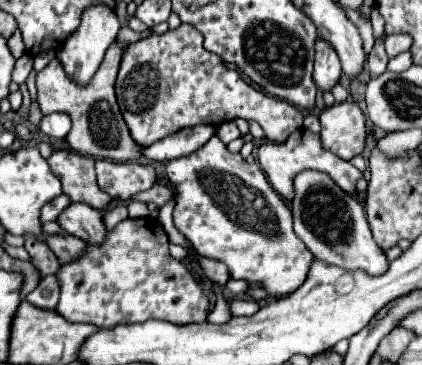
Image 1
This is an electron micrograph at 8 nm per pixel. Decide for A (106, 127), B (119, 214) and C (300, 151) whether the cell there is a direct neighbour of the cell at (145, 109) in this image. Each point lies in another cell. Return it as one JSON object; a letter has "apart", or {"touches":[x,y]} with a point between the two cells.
{"A":{"touches":[119,105]},"B":"apart","C":{"touches":[286,138]}}

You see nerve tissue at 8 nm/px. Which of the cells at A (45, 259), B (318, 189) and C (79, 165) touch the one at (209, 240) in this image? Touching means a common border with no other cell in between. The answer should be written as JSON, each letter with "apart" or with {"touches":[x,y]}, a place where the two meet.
{"A":"apart","B":{"touches":[296,233]},"C":"apart"}

